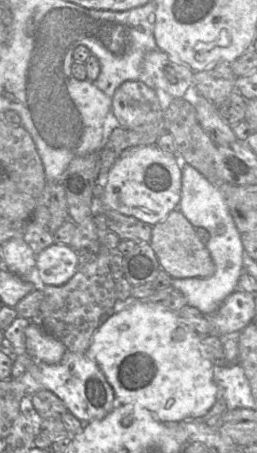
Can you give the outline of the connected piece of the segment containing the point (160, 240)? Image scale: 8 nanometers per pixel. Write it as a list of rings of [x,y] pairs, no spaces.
[[[173,210],[161,222],[152,226],[150,245],[161,268],[172,278],[208,278],[215,272],[207,246],[200,241],[195,229],[178,210]]]

